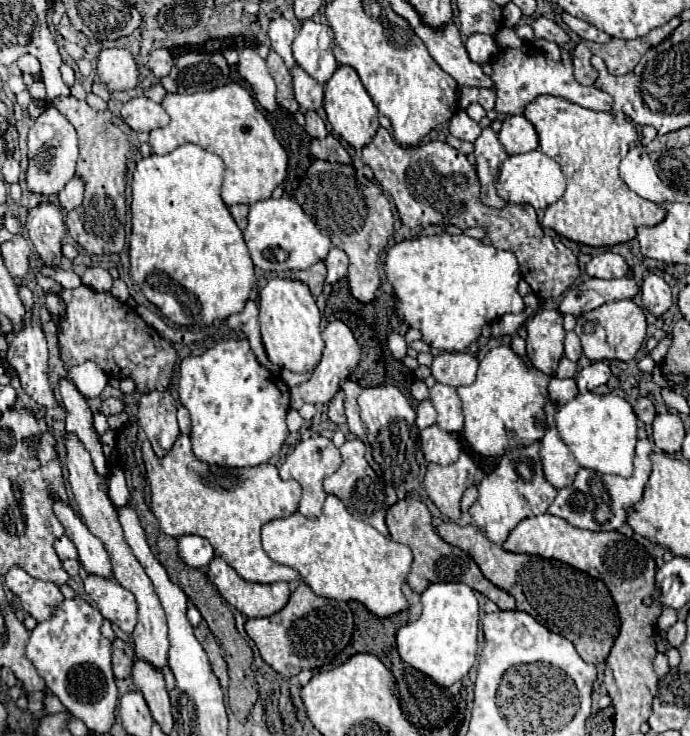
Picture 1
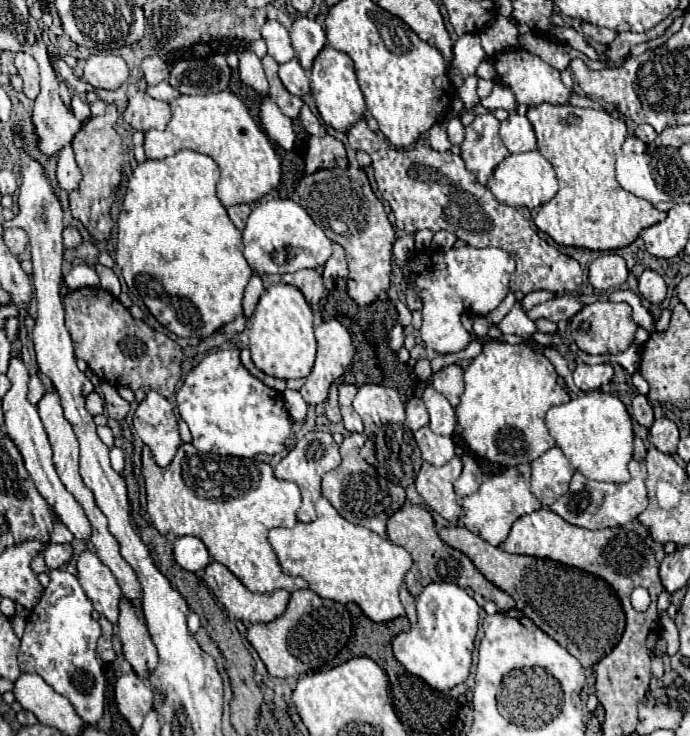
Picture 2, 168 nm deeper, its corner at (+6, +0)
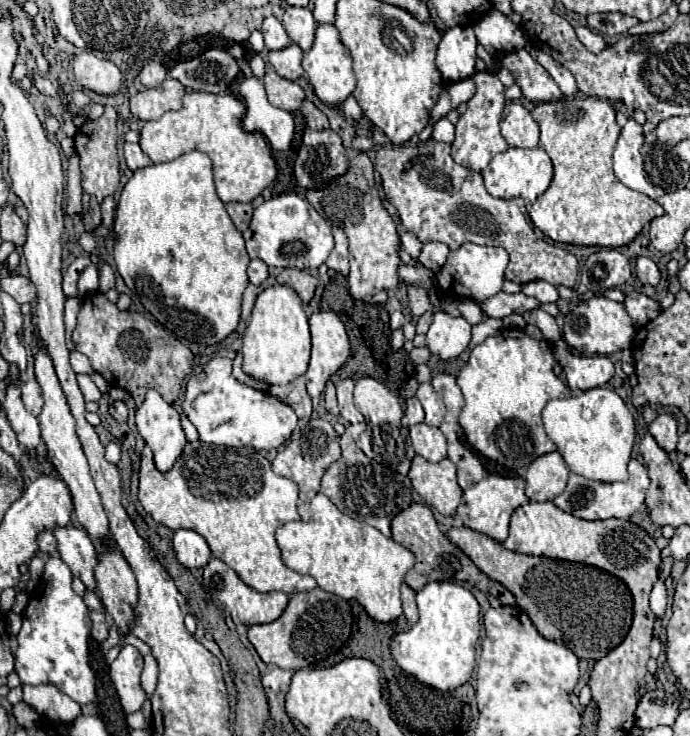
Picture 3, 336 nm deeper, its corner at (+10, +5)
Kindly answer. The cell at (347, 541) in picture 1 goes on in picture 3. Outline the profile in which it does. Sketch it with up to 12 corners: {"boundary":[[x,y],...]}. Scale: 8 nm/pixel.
{"boundary":[[323,493],[309,521],[279,527],[289,569],[357,599],[403,615],[413,553],[347,517]]}

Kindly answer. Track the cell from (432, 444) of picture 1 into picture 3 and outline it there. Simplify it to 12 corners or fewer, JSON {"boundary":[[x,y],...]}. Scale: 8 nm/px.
{"boundary":[[409,427],[411,445],[429,463],[447,457],[439,427]]}

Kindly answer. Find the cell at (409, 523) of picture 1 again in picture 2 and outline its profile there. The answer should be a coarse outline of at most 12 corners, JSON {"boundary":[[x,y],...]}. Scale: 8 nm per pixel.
{"boundary":[[405,504],[387,520],[387,536],[413,558],[411,596],[431,582],[453,582],[493,600],[515,600],[437,536],[423,506]]}

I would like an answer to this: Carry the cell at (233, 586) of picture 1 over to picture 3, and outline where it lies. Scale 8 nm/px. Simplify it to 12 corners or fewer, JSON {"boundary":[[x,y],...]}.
{"boundary":[[221,559],[203,569],[205,591],[235,623],[281,617],[289,595],[247,587]]}

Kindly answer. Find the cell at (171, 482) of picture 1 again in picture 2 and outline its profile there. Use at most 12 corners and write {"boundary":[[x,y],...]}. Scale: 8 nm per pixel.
{"boundary":[[143,446],[147,514],[251,592],[307,588],[267,540],[299,488],[257,458]]}

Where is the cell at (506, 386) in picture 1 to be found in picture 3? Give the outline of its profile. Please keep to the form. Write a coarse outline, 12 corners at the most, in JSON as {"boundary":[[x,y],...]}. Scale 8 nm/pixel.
{"boundary":[[503,329],[457,377],[459,423],[509,469],[557,451],[551,343]]}

